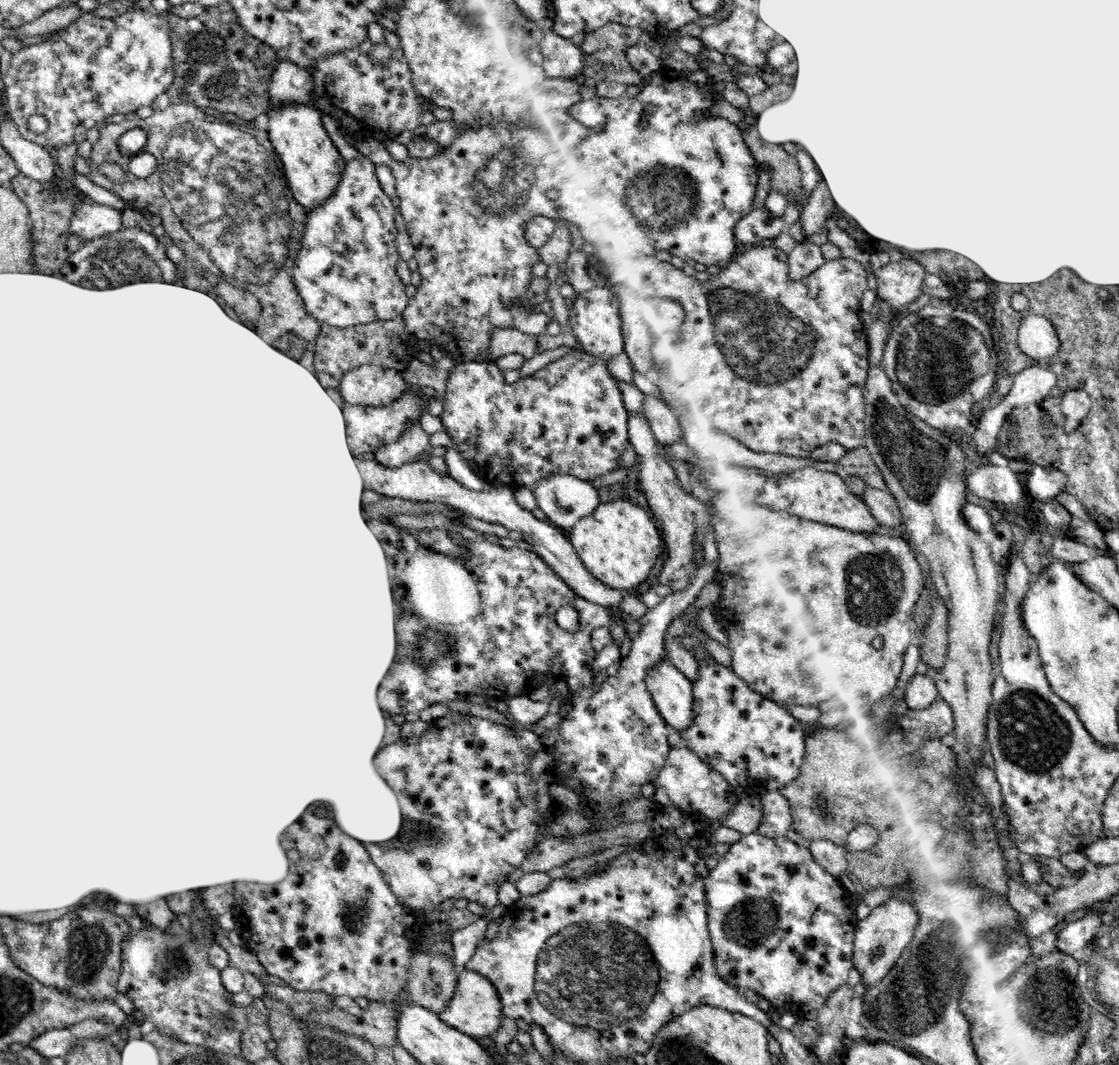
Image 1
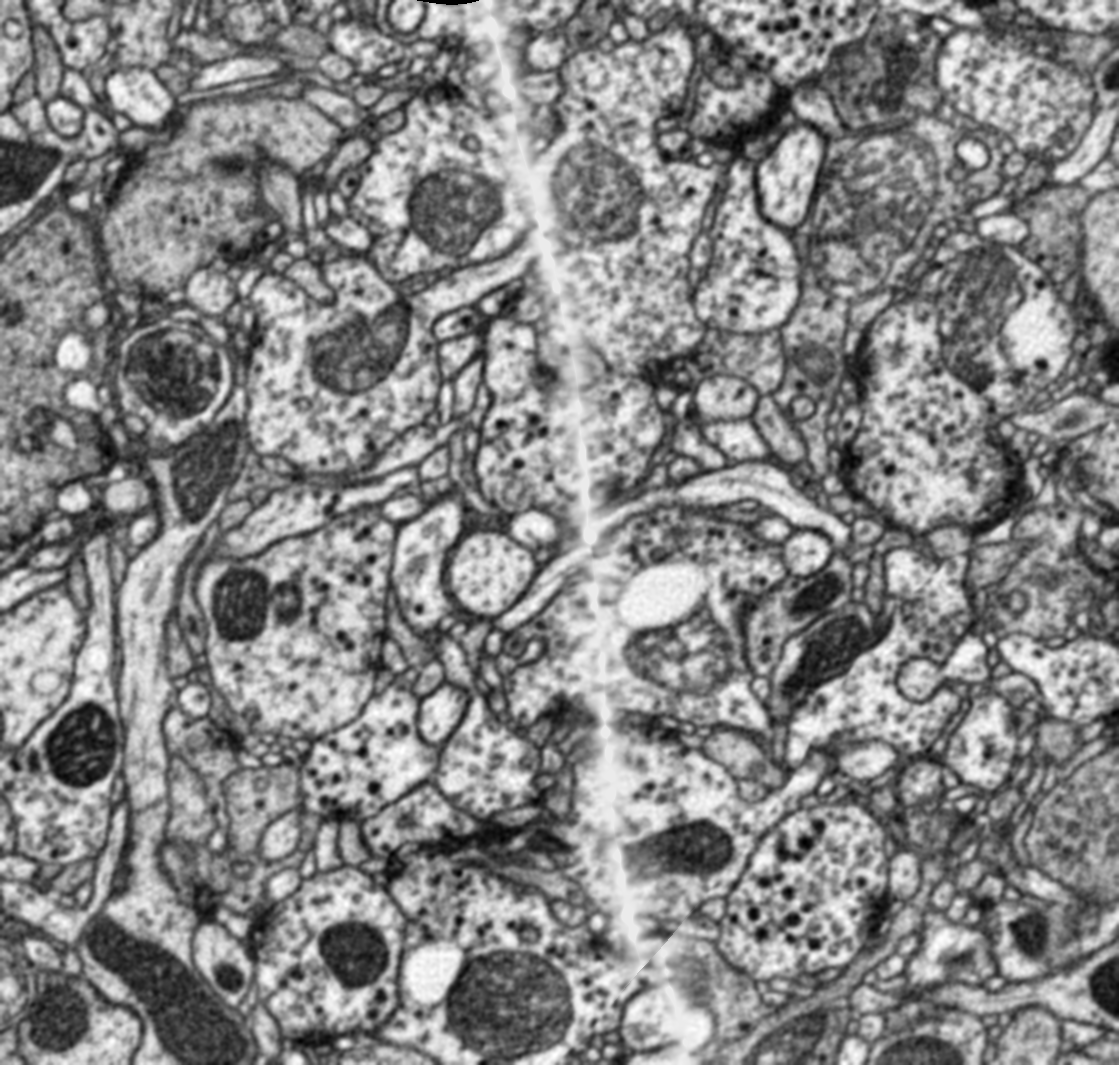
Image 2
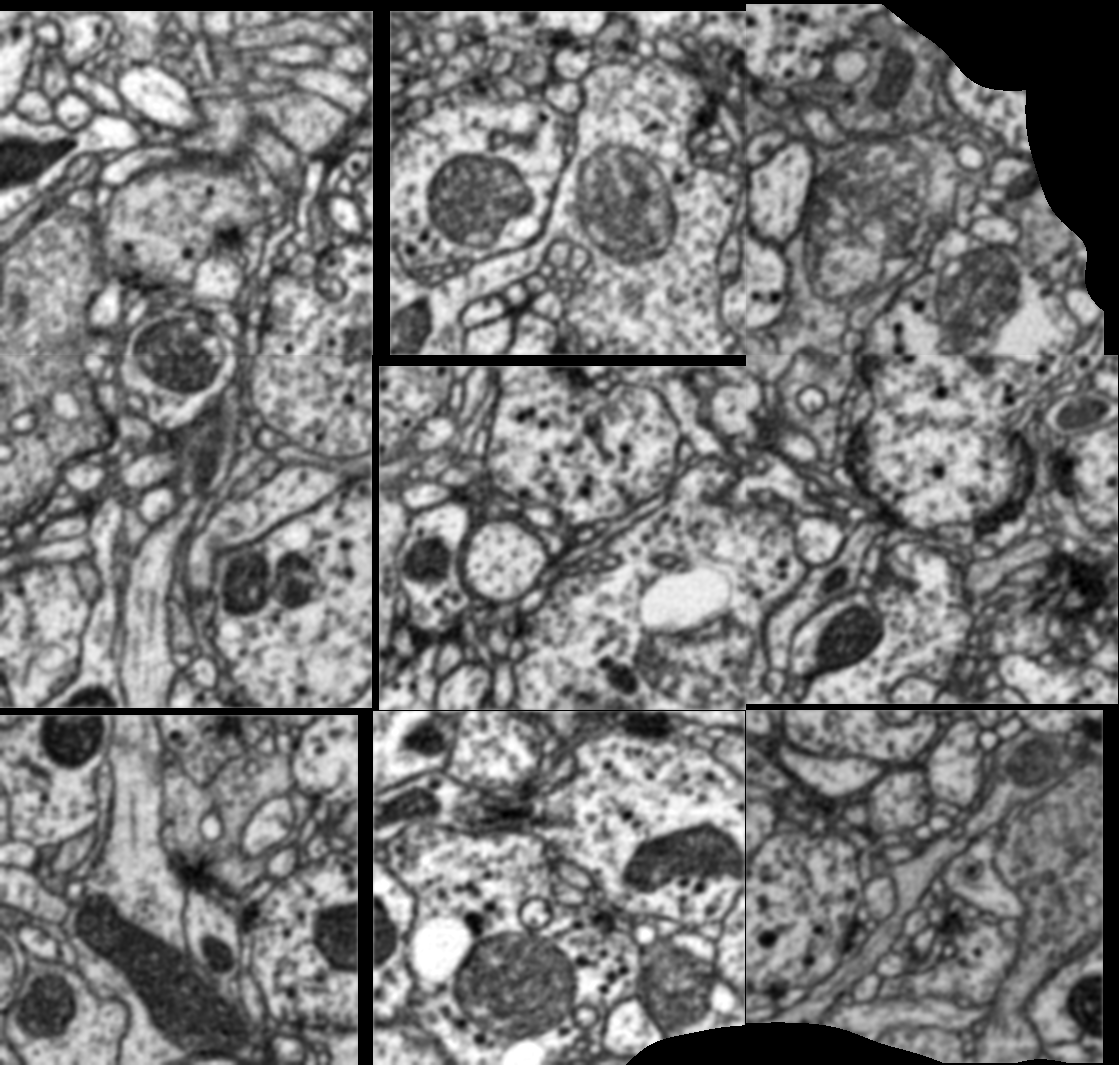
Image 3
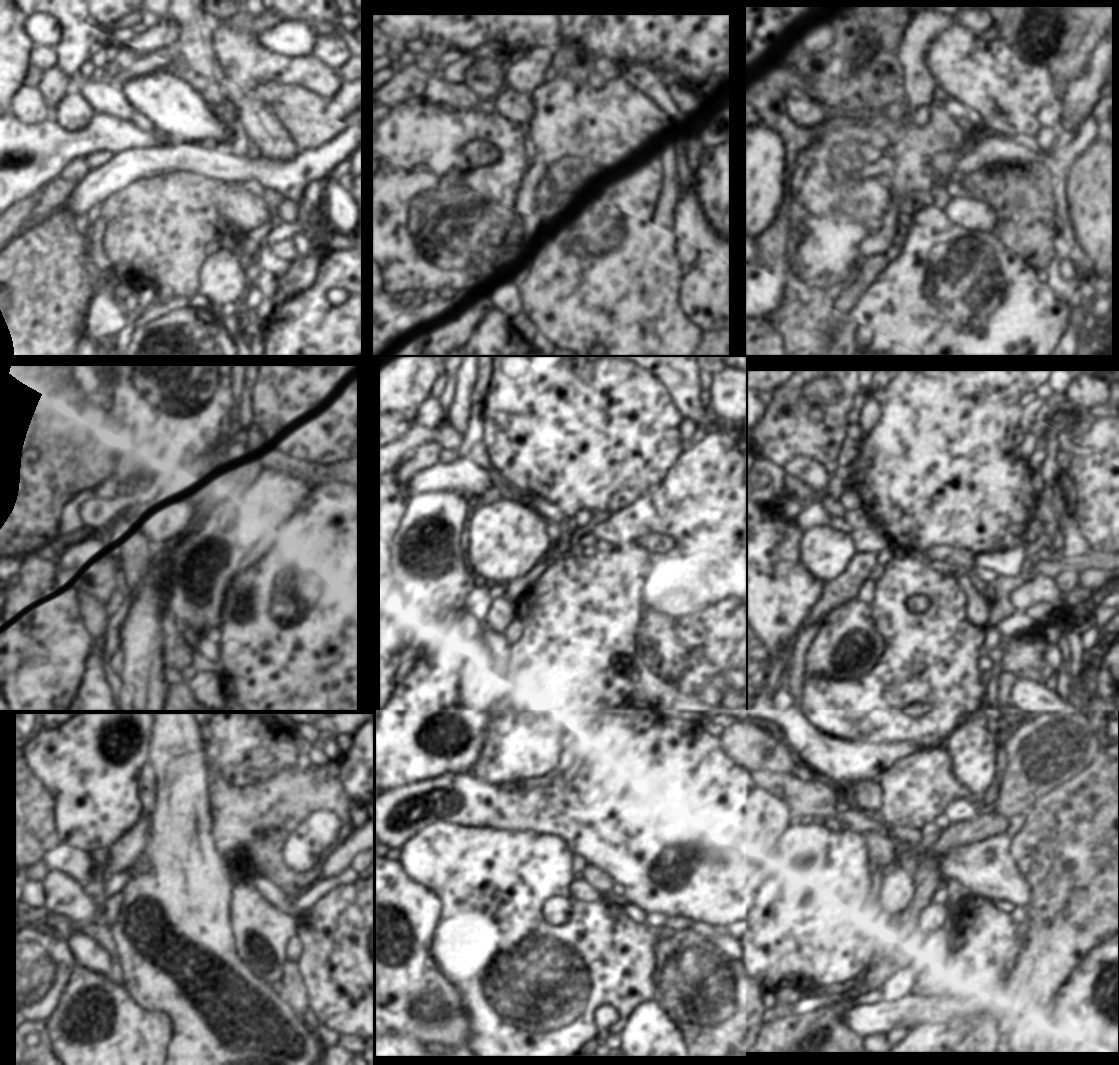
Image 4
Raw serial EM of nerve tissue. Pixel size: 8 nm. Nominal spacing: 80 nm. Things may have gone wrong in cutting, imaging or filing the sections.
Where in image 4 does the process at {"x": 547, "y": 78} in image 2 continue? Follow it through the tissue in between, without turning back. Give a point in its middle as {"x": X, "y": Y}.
{"x": 518, "y": 106}

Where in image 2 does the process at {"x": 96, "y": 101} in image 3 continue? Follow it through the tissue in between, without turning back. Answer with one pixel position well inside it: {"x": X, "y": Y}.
{"x": 75, "y": 86}

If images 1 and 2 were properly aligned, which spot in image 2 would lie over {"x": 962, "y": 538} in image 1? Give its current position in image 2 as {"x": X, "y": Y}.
{"x": 152, "y": 551}

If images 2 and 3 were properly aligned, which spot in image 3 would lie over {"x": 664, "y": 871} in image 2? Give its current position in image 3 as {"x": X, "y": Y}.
{"x": 675, "y": 870}

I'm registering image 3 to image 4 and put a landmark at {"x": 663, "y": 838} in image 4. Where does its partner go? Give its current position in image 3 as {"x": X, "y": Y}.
{"x": 641, "y": 843}

